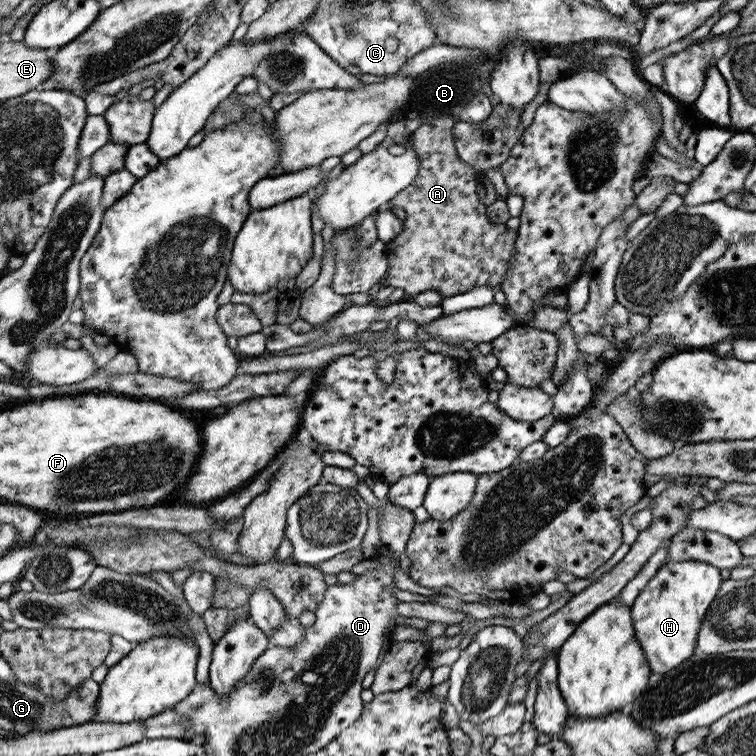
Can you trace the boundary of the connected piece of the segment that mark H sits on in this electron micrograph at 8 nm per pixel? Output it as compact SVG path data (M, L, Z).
M668 561L631 604L636 639L644 649L652 673L664 674L696 655L704 616L723 581L720 570L720 567L702 561Z

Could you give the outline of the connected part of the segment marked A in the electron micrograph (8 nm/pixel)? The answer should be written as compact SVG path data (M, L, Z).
M444 117L444 118L428 118L424 120L424 123L420 125L411 135L411 144L413 149L416 150L418 154L419 171L418 176L414 179L414 182L410 183L408 187L400 191L392 200L389 202L390 210L395 211L396 208L402 208L406 212L406 218L403 220L404 228L400 230L400 235L394 238L390 244L390 248L386 250L388 256L388 268L385 273L383 286L394 286L394 288L403 288L404 292L410 294L423 293L426 290L434 290L439 292L444 298L451 297L454 295L464 294L468 290L480 286L498 286L506 280L506 272L510 270L510 258L514 256L514 244L516 244L516 236L518 236L518 231L512 231L508 229L507 225L502 224L492 224L488 216L486 216L487 206L480 201L478 197L478 174L482 171L464 163L460 157L457 150L457 145L454 139L454 124L457 122L455 117Z

